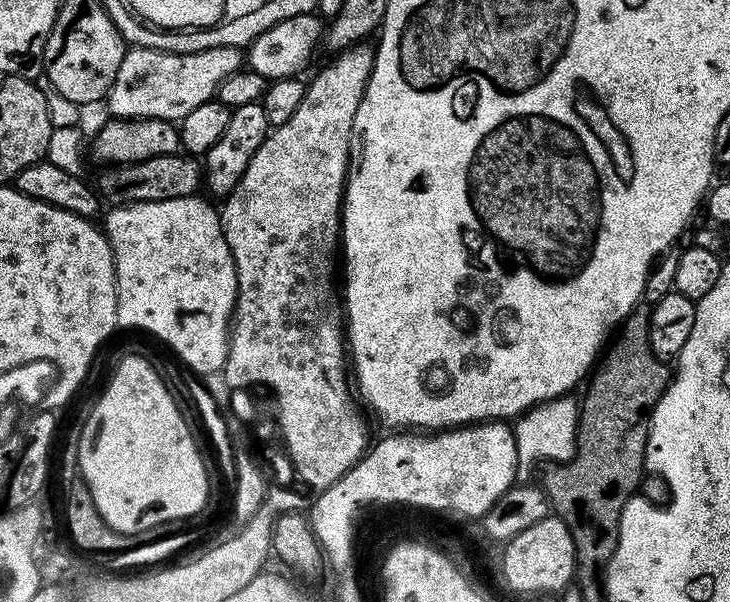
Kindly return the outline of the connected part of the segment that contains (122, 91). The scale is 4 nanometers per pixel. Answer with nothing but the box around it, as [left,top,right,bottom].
[106,46,246,122]

